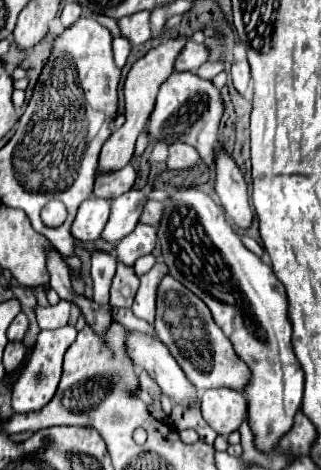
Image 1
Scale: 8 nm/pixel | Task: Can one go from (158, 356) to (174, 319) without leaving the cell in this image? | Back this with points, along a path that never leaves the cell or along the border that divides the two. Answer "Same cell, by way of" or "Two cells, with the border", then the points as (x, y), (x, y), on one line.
Two cells, with the border (157, 337), (164, 346), (167, 346), (179, 367), (183, 369), (188, 382), (191, 382), (191, 385), (199, 393)

